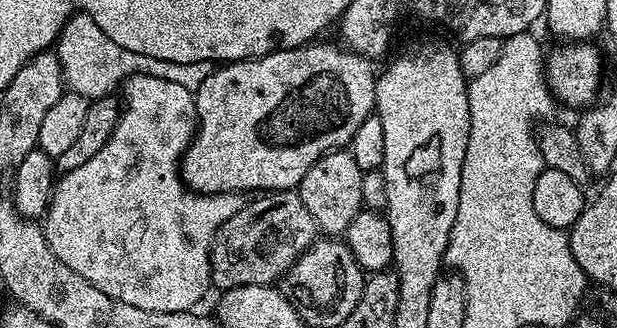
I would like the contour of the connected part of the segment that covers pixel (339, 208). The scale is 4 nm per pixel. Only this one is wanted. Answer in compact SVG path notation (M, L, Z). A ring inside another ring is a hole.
M336 151L327 153L309 171L305 171L305 179L297 187L298 195L309 209L316 221L318 232L323 235L346 234L349 223L353 223L353 215L357 215L364 208L361 199L361 179L364 170L357 167L357 159L353 159L350 151Z

